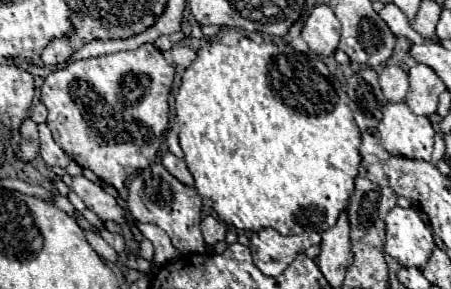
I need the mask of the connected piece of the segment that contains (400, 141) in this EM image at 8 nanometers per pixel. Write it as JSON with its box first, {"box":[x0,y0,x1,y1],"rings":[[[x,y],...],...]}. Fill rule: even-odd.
{"box":[379,102,435,162],"rings":[[[405,102],[385,104],[379,138],[381,146],[393,156],[429,162],[435,130],[425,116],[415,116]]]}

